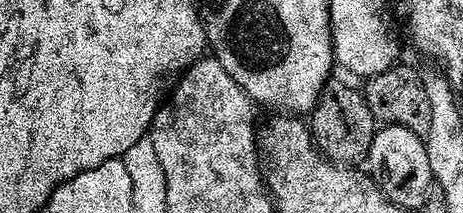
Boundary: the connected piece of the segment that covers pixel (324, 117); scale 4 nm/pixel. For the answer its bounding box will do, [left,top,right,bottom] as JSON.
[308,79,376,165]

